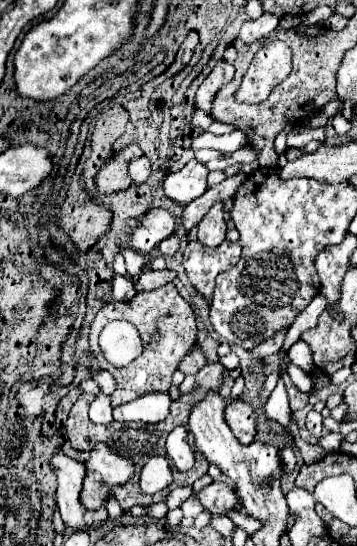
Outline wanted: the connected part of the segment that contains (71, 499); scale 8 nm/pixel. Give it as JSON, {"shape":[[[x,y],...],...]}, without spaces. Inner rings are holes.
{"shape":[[[56,451],[50,457],[48,465],[56,473],[56,485],[58,485],[56,501],[58,501],[58,509],[66,525],[70,525],[72,529],[92,529],[108,519],[106,507],[98,511],[86,511],[78,501],[82,479],[84,479],[82,463],[78,463],[76,459],[70,459],[62,451]]]}

